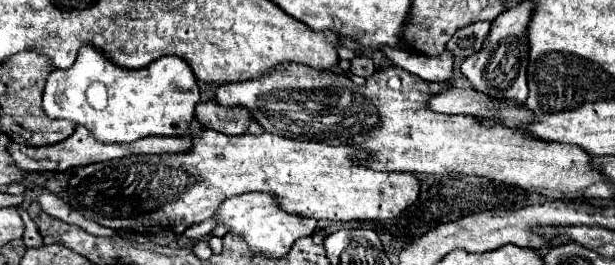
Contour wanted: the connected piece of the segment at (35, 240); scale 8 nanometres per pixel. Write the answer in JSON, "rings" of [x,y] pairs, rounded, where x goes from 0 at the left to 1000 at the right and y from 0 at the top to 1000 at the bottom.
{"rings":[[[33,789],[33,811],[36,811],[36,834],[42,849],[42,872],[36,887],[36,909],[42,932],[65,932],[68,925],[68,894],[62,879],[62,857],[55,849],[55,834],[46,819],[46,804],[39,789]]]}

